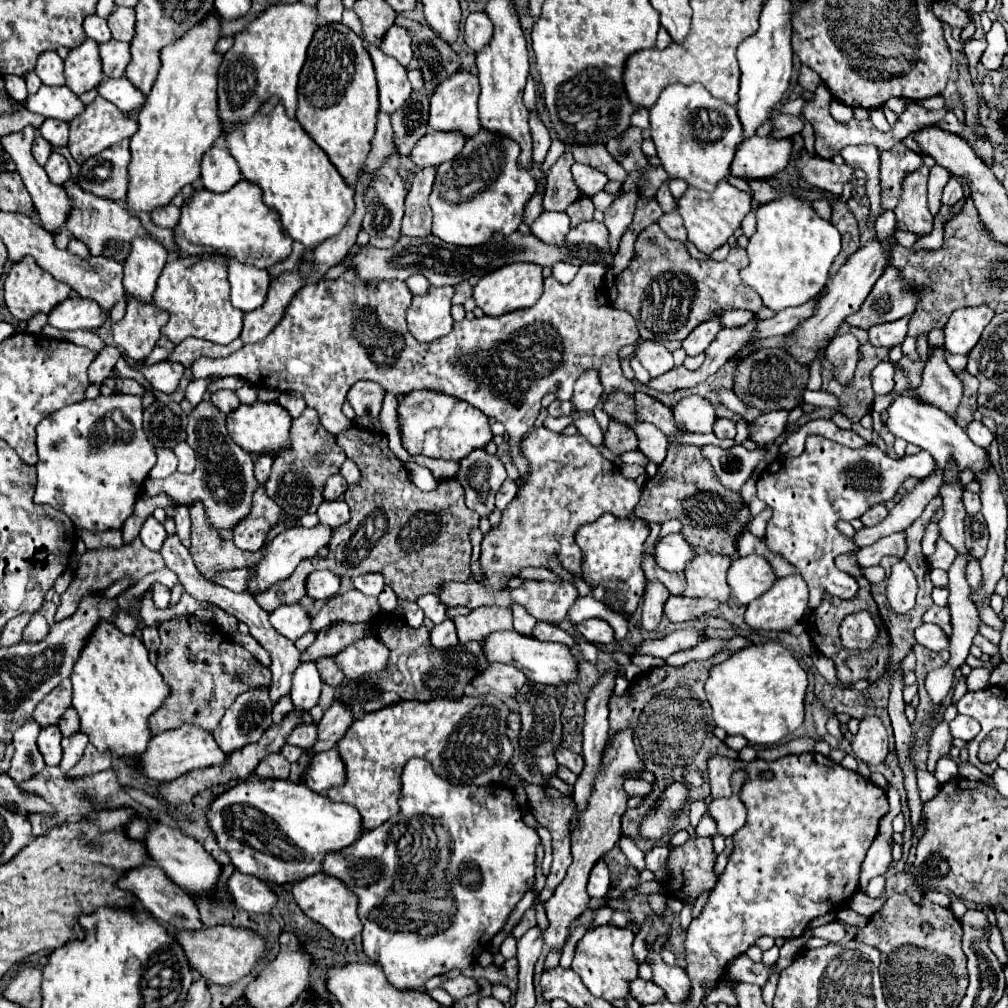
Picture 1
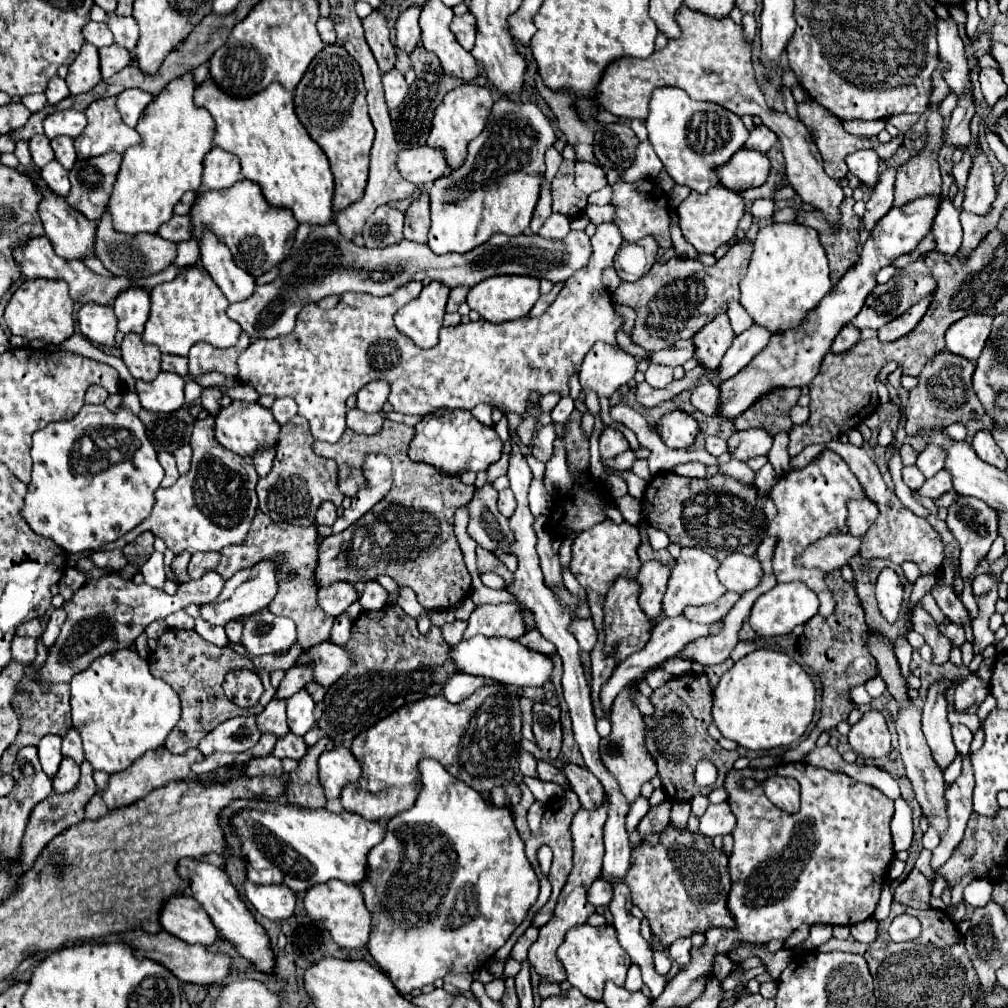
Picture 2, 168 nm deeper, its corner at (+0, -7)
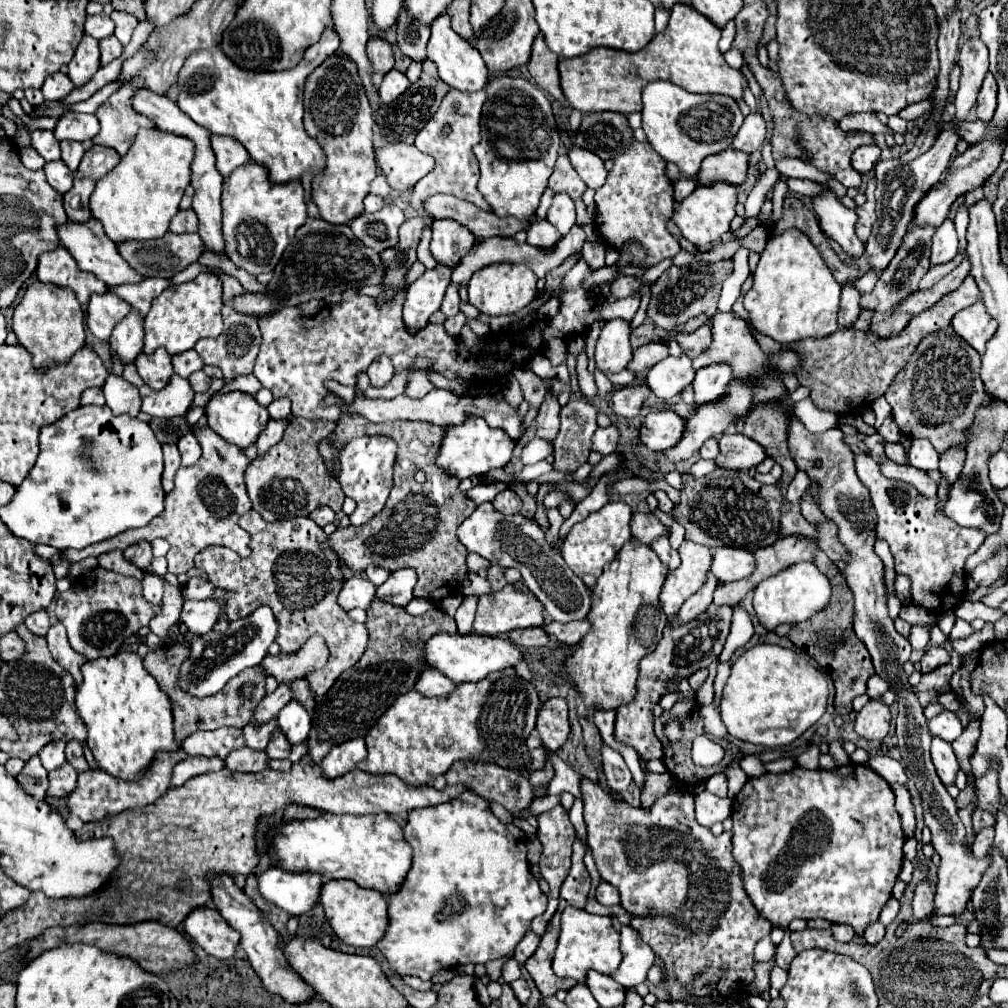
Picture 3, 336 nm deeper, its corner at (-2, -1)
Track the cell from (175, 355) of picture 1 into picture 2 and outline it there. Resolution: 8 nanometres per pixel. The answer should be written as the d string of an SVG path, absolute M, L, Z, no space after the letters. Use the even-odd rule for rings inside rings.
M240 333L240 339L234 347L230 349L218 349L212 347L208 343L196 343L192 345L188 359L190 359L190 375L200 375L200 373L208 373L208 371L218 371L230 377L238 375L238 357L240 353L250 345L250 335L248 333Z

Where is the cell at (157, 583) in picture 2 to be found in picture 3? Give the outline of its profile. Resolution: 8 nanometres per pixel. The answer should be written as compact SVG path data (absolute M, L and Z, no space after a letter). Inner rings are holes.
M146 573L144 579L142 579L142 587L144 587L144 597L150 601L150 603L160 603L162 601L162 593L164 593L164 577L160 575L154 575L154 573Z

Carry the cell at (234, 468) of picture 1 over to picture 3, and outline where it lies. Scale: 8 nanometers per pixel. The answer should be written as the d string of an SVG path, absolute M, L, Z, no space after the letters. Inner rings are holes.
M194 427L194 435L202 447L202 457L192 467L180 467L174 479L174 491L166 493L164 497L164 511L152 519L146 527L138 531L124 531L114 539L106 539L102 543L94 543L84 547L82 551L62 551L62 557L68 563L82 561L86 557L98 557L112 549L126 549L138 541L154 541L162 537L170 543L168 551L168 571L174 575L186 573L194 567L194 555L206 547L228 547L238 555L250 555L250 535L238 527L238 519L252 509L250 497L246 493L244 473L250 465L248 457L242 449L226 443L218 433L210 427Z

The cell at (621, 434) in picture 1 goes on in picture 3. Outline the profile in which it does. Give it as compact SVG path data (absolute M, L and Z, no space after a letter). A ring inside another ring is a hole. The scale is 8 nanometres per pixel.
M608 425L604 429L598 429L594 433L594 439L592 439L592 449L602 453L602 455L608 455L608 453L614 453L616 447L618 447L618 439L620 439L620 431L616 425Z

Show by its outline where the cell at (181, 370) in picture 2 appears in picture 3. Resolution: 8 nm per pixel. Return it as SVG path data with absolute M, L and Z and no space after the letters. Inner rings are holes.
M194 349L172 357L172 365L174 365L174 373L178 373L180 377L190 377L194 371L204 367L200 355Z

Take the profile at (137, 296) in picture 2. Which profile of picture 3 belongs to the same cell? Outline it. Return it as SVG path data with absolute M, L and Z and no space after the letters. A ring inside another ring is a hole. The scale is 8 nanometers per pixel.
M130 309L130 315L118 323L110 337L110 351L118 353L122 363L132 363L136 355L142 351L142 335L144 335L144 317L138 311Z

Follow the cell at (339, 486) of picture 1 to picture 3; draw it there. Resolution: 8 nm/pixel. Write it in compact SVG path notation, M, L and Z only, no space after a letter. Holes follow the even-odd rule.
M318 507L318 509L310 515L310 519L312 519L316 525L324 527L324 525L328 525L328 523L332 523L332 521L336 519L336 513L334 513L330 507Z

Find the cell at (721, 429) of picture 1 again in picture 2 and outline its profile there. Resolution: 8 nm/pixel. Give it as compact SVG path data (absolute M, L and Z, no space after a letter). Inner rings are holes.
M710 435L710 437L706 437L706 451L710 455L714 455L714 457L720 457L722 453L728 451L728 447L726 447L726 441L724 439Z

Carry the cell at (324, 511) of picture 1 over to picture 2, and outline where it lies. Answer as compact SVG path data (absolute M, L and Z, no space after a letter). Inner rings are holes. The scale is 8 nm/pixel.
M368 455L362 465L362 475L366 479L366 485L354 495L352 505L342 511L342 517L336 519L336 523L332 525L334 533L348 529L378 501L382 501L392 487L392 465L386 455Z

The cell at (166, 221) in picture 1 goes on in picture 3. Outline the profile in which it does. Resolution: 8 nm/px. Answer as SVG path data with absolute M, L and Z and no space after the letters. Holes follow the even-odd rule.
M192 209L178 211L170 223L172 233L196 233L198 231L198 219Z

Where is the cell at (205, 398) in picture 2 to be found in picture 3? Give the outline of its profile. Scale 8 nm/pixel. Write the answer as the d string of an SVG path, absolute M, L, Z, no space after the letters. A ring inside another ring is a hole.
M204 371L192 373L192 375L188 377L188 381L190 381L190 385L192 385L192 389L194 389L196 393L206 393L206 391L210 389L210 383L212 383L212 379L210 379Z

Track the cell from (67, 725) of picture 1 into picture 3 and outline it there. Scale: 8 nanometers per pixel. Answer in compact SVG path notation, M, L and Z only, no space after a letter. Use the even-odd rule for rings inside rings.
M70 741L66 745L66 761L76 769L76 771L88 771L88 761L84 757L84 743L80 741Z

